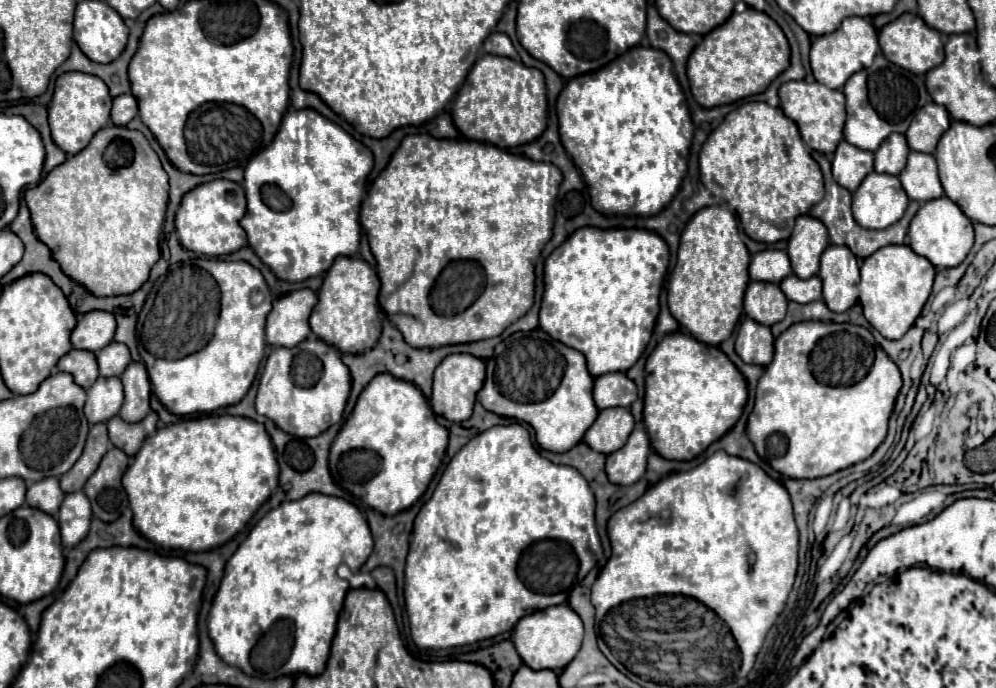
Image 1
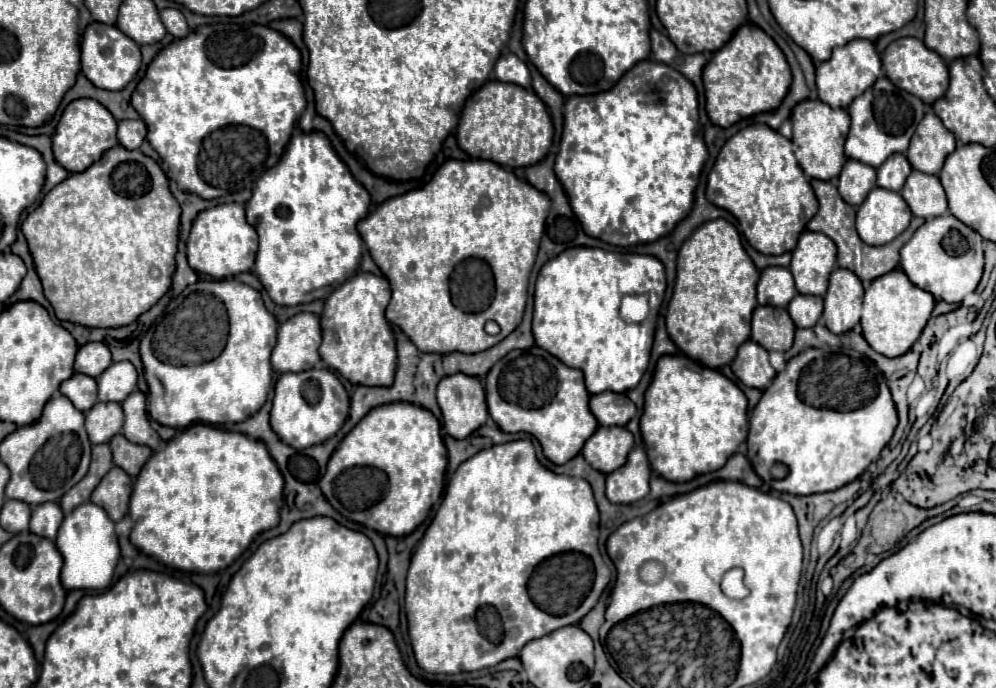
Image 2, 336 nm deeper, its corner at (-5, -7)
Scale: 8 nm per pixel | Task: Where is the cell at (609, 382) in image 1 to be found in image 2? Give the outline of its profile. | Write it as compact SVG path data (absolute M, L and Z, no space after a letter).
M604 391L602 395L590 397L590 411L596 417L596 421L604 427L624 427L636 415L636 405L624 393L614 395L612 391Z

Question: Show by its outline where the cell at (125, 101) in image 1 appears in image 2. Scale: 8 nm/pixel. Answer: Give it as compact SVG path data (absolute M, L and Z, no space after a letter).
M142 119L136 121L120 121L118 123L118 141L126 149L138 149L146 139L146 125Z

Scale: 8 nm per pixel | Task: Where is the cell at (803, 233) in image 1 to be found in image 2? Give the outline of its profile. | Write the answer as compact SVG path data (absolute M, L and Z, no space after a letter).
M804 231L792 251L790 273L794 275L796 289L802 295L824 297L828 277L836 267L836 245L830 237L814 231Z

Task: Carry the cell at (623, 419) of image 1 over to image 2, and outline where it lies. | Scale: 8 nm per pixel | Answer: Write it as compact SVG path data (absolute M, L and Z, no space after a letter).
M598 427L596 433L584 443L582 455L586 463L606 475L626 463L632 445L632 433L626 427Z

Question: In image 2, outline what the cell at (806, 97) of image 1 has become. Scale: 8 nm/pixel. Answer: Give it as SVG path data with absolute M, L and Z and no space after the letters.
M802 101L792 111L792 145L796 161L806 177L830 181L840 175L840 169L846 161L844 143L850 129L850 115L844 109L832 109L822 101Z

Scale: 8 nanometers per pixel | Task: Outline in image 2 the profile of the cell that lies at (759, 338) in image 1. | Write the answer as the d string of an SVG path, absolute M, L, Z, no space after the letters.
M746 341L742 347L738 347L738 355L732 361L732 371L746 387L760 391L764 391L776 375L774 367L768 361L768 351L764 347L758 347L754 341Z

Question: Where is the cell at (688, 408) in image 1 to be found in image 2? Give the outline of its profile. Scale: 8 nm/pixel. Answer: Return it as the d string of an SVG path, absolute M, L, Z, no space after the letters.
M686 355L658 359L654 379L646 389L640 431L650 467L672 483L718 471L738 451L748 431L746 395L720 371L702 367Z

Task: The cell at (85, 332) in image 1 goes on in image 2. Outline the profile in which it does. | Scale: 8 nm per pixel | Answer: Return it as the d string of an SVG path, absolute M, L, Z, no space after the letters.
M86 343L86 347L80 347L76 353L76 373L98 377L112 365L110 349L104 343Z

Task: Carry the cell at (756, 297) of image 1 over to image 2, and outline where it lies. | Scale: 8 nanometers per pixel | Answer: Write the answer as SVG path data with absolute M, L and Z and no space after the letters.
M756 307L752 317L752 341L766 351L788 351L794 341L794 321L782 307Z

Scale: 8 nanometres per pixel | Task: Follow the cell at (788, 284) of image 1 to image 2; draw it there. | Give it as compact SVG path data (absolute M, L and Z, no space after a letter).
M796 295L790 305L788 305L788 313L794 321L796 327L814 327L814 323L818 323L820 315L822 315L824 303L822 297L814 297L814 295Z

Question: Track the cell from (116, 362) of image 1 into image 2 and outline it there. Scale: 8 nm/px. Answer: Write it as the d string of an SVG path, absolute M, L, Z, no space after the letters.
M112 363L98 379L98 399L122 403L132 391L136 391L138 373L132 363Z

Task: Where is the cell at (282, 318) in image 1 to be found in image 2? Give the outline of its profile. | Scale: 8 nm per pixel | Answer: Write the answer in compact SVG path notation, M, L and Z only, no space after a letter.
M298 313L278 329L278 343L272 349L272 369L276 373L300 373L312 369L318 361L320 323L314 313Z

